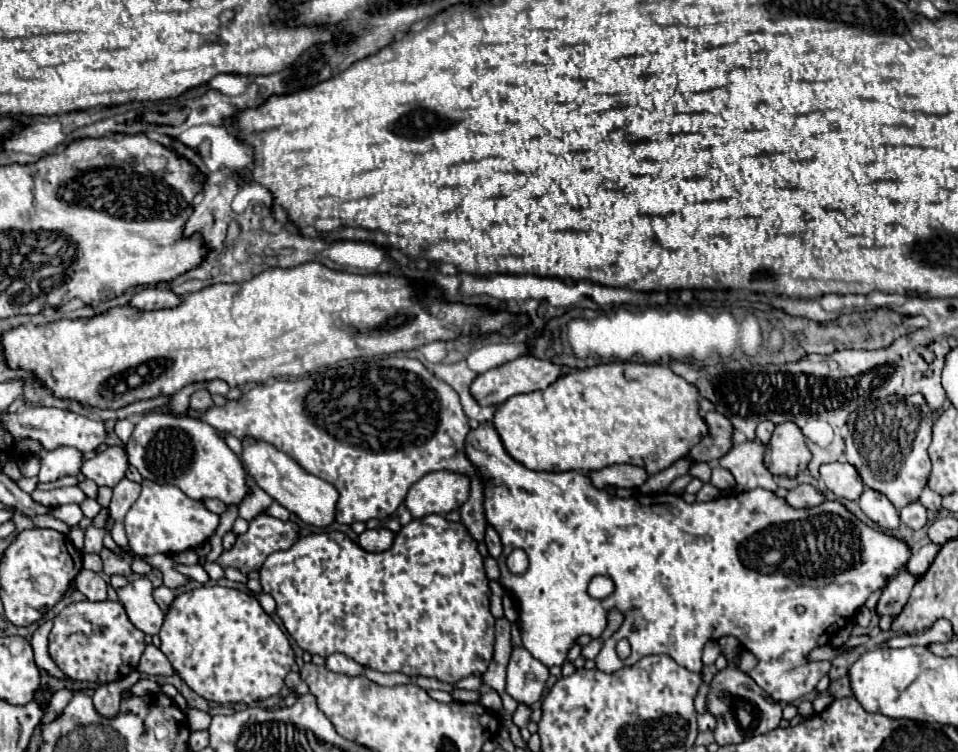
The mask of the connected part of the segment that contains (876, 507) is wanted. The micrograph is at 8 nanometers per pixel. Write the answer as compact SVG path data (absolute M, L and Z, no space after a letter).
M865 488L863 496L859 498L859 506L865 512L865 516L879 524L883 530L899 528L897 508L885 496L879 496L879 492L871 492L871 488Z

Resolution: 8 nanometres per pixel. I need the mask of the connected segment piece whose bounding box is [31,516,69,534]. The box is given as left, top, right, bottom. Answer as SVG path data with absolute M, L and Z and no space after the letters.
M33 516L31 520L37 528L51 528L63 532L63 534L69 532L69 526L65 522L61 522L61 520L57 520L57 518L53 518L53 516Z

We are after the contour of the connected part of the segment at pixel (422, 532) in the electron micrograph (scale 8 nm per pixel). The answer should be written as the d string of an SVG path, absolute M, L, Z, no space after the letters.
M439 514L415 518L407 526L403 526L401 532L397 532L393 546L385 552L379 552L379 554L363 550L361 546L357 546L351 538L347 538L341 532L319 532L319 534L303 536L289 550L273 552L265 560L265 564L259 572L261 584L263 584L263 590L269 596L273 596L273 600L277 602L275 612L283 620L287 632L293 636L293 640L297 642L299 648L303 648L311 654L319 654L323 658L327 658L335 652L343 652L349 658L357 660L359 664L369 666L379 672L401 672L411 678L413 676L431 676L431 678L437 678L447 684L457 684L465 676L471 676L471 674L479 676L487 670L489 662L493 660L493 644L495 644L495 618L489 612L489 594L491 594L489 592L489 578L485 574L485 566L483 566L483 558L477 550L477 542L465 530L467 528L461 522L449 522Z

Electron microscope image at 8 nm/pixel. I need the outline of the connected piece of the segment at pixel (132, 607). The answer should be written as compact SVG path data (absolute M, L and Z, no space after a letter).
M137 578L117 590L119 602L125 606L129 620L145 634L159 634L163 624L163 610L153 600L153 586L147 578Z

